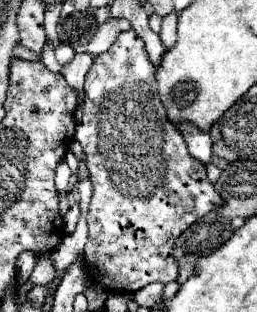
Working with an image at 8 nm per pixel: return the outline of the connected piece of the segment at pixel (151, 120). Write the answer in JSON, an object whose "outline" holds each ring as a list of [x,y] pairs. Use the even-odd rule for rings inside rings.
{"outline":[[[133,30],[121,32],[115,44],[111,44],[107,52],[93,60],[93,66],[85,76],[83,110],[83,122],[77,126],[75,140],[83,146],[93,184],[93,198],[89,206],[89,238],[83,250],[83,262],[89,264],[91,270],[99,270],[104,276],[101,282],[115,292],[135,292],[151,282],[173,282],[177,278],[177,264],[173,260],[175,240],[197,218],[221,204],[221,198],[207,180],[205,166],[201,166],[201,162],[197,162],[187,152],[181,132],[169,122],[165,108],[157,98],[153,62],[149,60],[145,44]]]}

